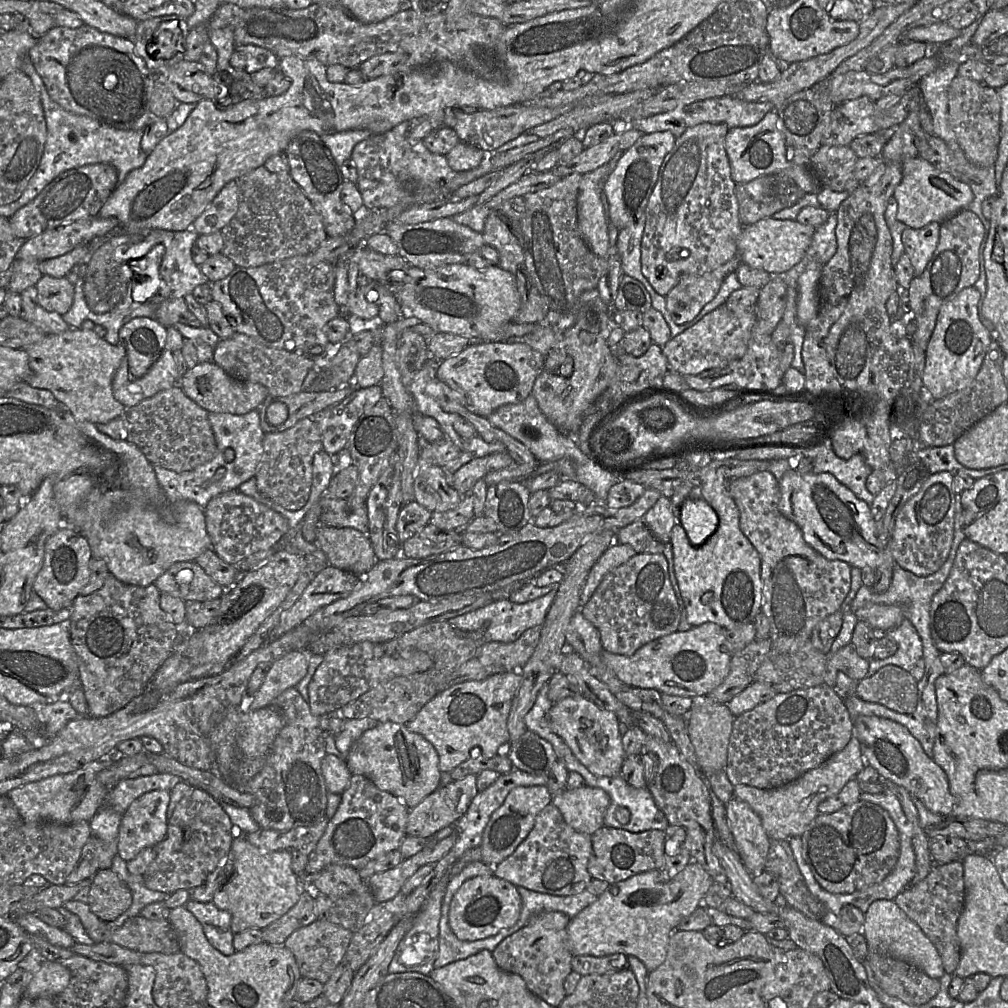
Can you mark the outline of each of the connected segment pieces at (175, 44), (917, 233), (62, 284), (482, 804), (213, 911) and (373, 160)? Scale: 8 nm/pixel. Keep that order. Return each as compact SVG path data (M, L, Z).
M178 20L163 22L147 45L151 58L164 62L170 61L177 52L184 49L183 34Z
M931 222L923 228L906 228L902 232L902 243L914 269L914 277L925 270L939 241L940 223Z
M42 275L36 288L37 304L46 311L57 312L62 316L70 310L74 300L74 284L66 277Z
M520 769L500 775L486 790L471 801L466 813L453 825L458 839L452 851L462 856L467 850L479 847L492 814L503 804L508 794L519 786L547 786L549 776L533 775Z
M189 899L184 905L203 926L204 933L210 944L224 955L236 952L233 945L234 933L231 930L232 915L219 909L213 901L199 902Z
M404 121L385 133L371 134L353 148L351 159L357 168L364 210L429 203L451 196L446 183L457 172L450 168L445 155L430 152L422 140L408 138L409 127L410 121Z

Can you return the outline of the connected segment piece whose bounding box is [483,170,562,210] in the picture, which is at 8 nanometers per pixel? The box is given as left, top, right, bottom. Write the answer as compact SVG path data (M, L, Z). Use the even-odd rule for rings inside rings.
M551 170L537 173L526 172L517 181L500 190L483 205L492 210L507 199L548 188L561 178L562 177L553 174Z

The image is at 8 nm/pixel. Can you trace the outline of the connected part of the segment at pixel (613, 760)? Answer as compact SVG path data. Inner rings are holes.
M575 695L553 703L549 711L549 722L553 732L563 739L573 755L592 774L606 777L621 775L626 757L619 731L620 721L614 713L582 695Z

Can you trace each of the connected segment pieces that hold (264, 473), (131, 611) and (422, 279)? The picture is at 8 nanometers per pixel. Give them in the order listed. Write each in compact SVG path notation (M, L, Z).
M304 418L282 432L265 433L263 437L263 453L255 474L258 491L286 509L301 509L309 500L311 493L314 455L321 450L323 450L321 432L313 418Z
M111 573L104 585L89 595L78 595L71 606L68 621L70 637L78 656L79 678L86 696L89 717L108 717L124 708L133 699L148 692L149 682L175 651L179 626L160 605L161 591L155 584L125 584Z
M466 263L448 264L434 269L410 267L401 282L387 283L387 288L402 309L403 317L416 317L435 332L458 335L471 340L490 341L496 339L499 329L512 322L517 315L521 299L515 275L498 265L477 269Z

